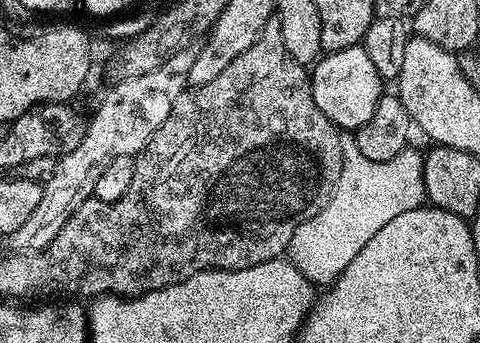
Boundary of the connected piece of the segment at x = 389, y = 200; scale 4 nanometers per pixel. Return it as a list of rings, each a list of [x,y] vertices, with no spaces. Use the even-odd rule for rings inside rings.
[[[342,136],[343,167],[339,171],[339,183],[335,183],[335,191],[319,215],[311,215],[311,219],[303,222],[295,235],[291,235],[287,250],[287,257],[307,280],[320,287],[332,285],[351,259],[363,251],[367,239],[371,239],[375,231],[391,223],[395,215],[403,215],[403,211],[426,204],[423,187],[425,159],[422,150],[413,148],[406,147],[390,161],[372,161],[359,151],[352,136]]]

